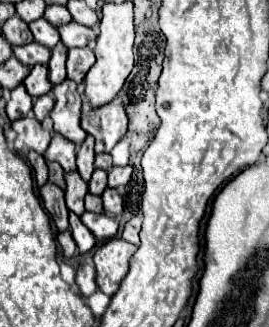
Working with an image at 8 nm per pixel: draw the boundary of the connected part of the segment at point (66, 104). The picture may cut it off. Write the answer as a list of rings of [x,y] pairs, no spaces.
[[[65,79],[63,83],[55,85],[55,107],[51,109],[53,127],[57,133],[61,133],[65,139],[73,141],[75,145],[83,143],[87,133],[79,125],[81,117],[81,95],[77,93],[77,83],[71,79]]]

